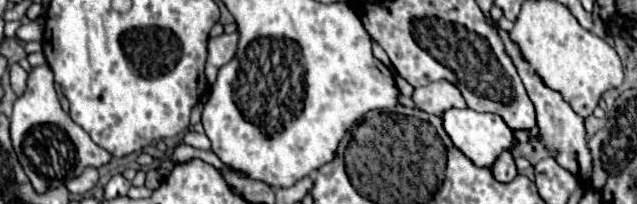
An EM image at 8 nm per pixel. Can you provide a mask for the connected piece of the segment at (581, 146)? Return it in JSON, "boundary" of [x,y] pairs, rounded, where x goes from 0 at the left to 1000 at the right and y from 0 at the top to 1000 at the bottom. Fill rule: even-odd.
{"boundary":[[[786,147],[786,186],[790,186],[793,235],[799,245],[799,275],[805,284],[805,304],[818,363],[818,392],[824,412],[824,441],[840,520],[843,608],[849,627],[849,696],[859,725],[874,735],[871,775],[881,814],[887,814],[887,833],[893,833],[909,882],[925,902],[925,882],[928,882],[928,745],[925,745],[922,696],[918,696],[918,588],[906,578],[906,559],[900,559],[896,520],[887,520],[887,500],[881,500],[878,461],[868,461],[868,441],[862,441],[859,422],[849,422],[849,402],[843,402],[843,382],[837,382],[837,363],[830,363],[830,324],[824,324],[824,304],[818,304],[818,245],[812,245],[812,225],[805,225],[805,206],[799,206],[796,157]]]}

